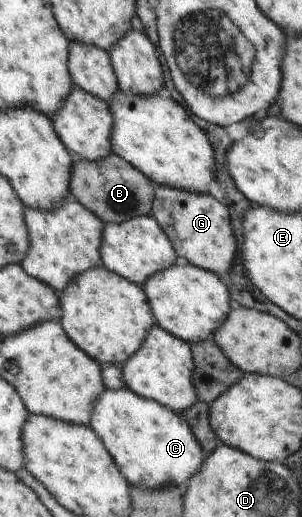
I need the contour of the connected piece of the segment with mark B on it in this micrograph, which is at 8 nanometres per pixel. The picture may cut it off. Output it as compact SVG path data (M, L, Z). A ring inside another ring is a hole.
M116 154L97 162L75 157L70 178L70 194L105 224L121 224L135 217L150 216L154 201L152 182Z

